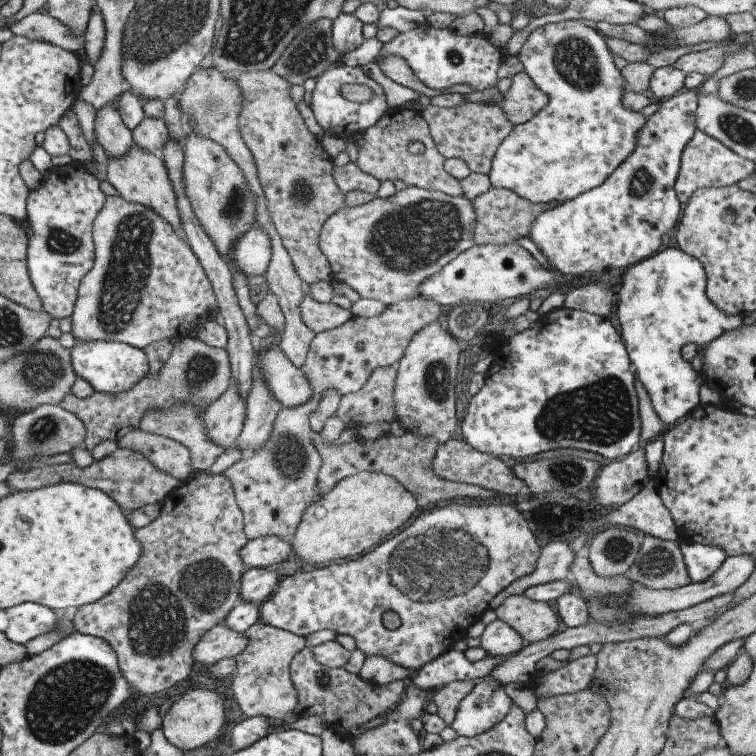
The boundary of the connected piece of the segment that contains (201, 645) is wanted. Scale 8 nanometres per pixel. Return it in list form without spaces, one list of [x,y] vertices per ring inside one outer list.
[[[217,624],[204,632],[194,644],[191,651],[193,666],[209,666],[219,659],[232,659],[244,649],[247,641],[242,633]]]

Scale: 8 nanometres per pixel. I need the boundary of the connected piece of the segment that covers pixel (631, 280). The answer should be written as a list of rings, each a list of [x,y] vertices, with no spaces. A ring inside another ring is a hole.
[[[667,247],[658,250],[654,255],[648,256],[622,270],[619,278],[618,293],[615,294],[616,318],[619,323],[620,336],[631,362],[632,372],[643,384],[651,406],[657,418],[671,426],[673,422],[681,420],[685,414],[691,412],[699,405],[699,386],[704,382],[703,374],[691,366],[690,361],[683,360],[680,350],[684,344],[695,343],[703,346],[723,333],[743,326],[741,316],[727,316],[719,312],[705,294],[706,276],[702,264],[681,249]]]

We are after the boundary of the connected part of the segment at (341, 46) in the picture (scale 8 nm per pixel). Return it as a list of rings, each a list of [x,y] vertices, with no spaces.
[[[340,12],[332,20],[330,37],[333,48],[338,52],[339,56],[342,56],[345,52],[355,50],[363,42],[361,26],[362,22],[359,22],[352,14],[348,15]]]

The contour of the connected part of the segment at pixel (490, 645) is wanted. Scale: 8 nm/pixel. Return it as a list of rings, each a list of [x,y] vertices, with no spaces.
[[[495,619],[478,636],[480,647],[491,656],[510,656],[522,647],[522,638],[505,621]]]

